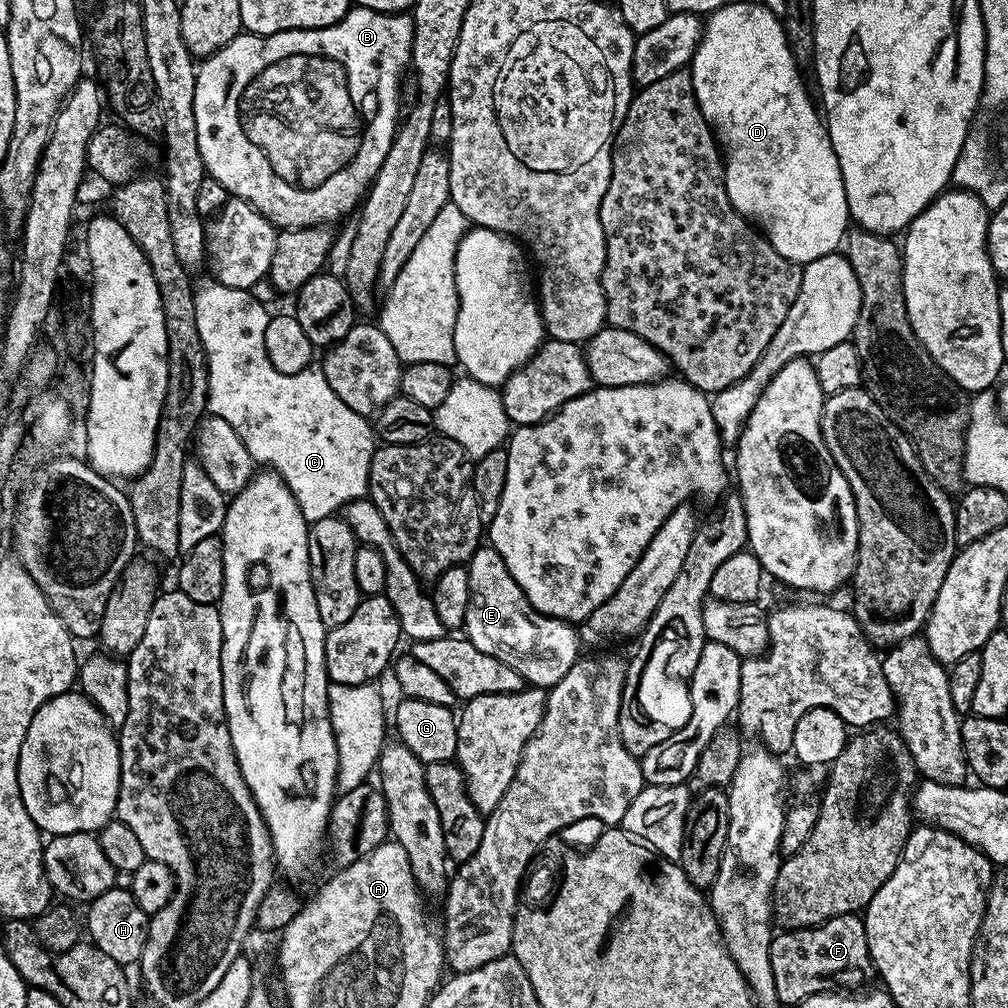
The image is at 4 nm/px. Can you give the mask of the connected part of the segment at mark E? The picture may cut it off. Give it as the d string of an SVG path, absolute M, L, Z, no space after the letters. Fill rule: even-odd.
M480 546L466 567L467 577L470 578L470 603L464 619L465 637L484 654L496 657L517 670L518 674L523 676L525 683L531 687L547 690L560 682L569 673L570 667L576 664L580 654L578 650L580 651L582 645L577 627L566 620L550 618L534 610L496 548Z

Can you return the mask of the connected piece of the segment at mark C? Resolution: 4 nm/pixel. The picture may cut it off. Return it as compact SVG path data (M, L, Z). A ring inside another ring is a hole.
M209 282L195 289L196 297L194 298L194 318L198 322L198 338L202 338L202 346L206 354L208 363L208 407L207 411L214 416L221 416L226 422L234 428L234 433L238 434L242 442L245 443L246 450L252 456L257 465L265 469L277 472L286 482L286 486L294 494L295 501L298 502L302 514L311 524L314 521L320 521L324 517L335 515L345 505L354 500L363 500L369 495L368 479L370 478L370 468L372 456L378 447L378 437L370 423L369 417L358 414L330 390L330 382L326 382L326 374L323 367L309 366L304 368L298 374L282 374L274 370L270 358L266 354L266 326L270 319L270 312L266 304L255 297L252 290L246 288L227 288L215 282Z

